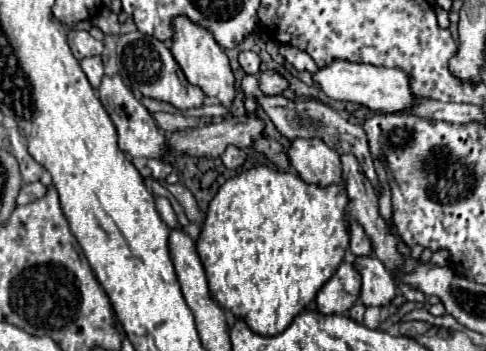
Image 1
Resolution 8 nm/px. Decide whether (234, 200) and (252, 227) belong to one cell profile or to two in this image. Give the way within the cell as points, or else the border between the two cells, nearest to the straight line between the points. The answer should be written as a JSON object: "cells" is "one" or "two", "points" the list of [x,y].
{"cells":"one","points":[[253,224]]}

